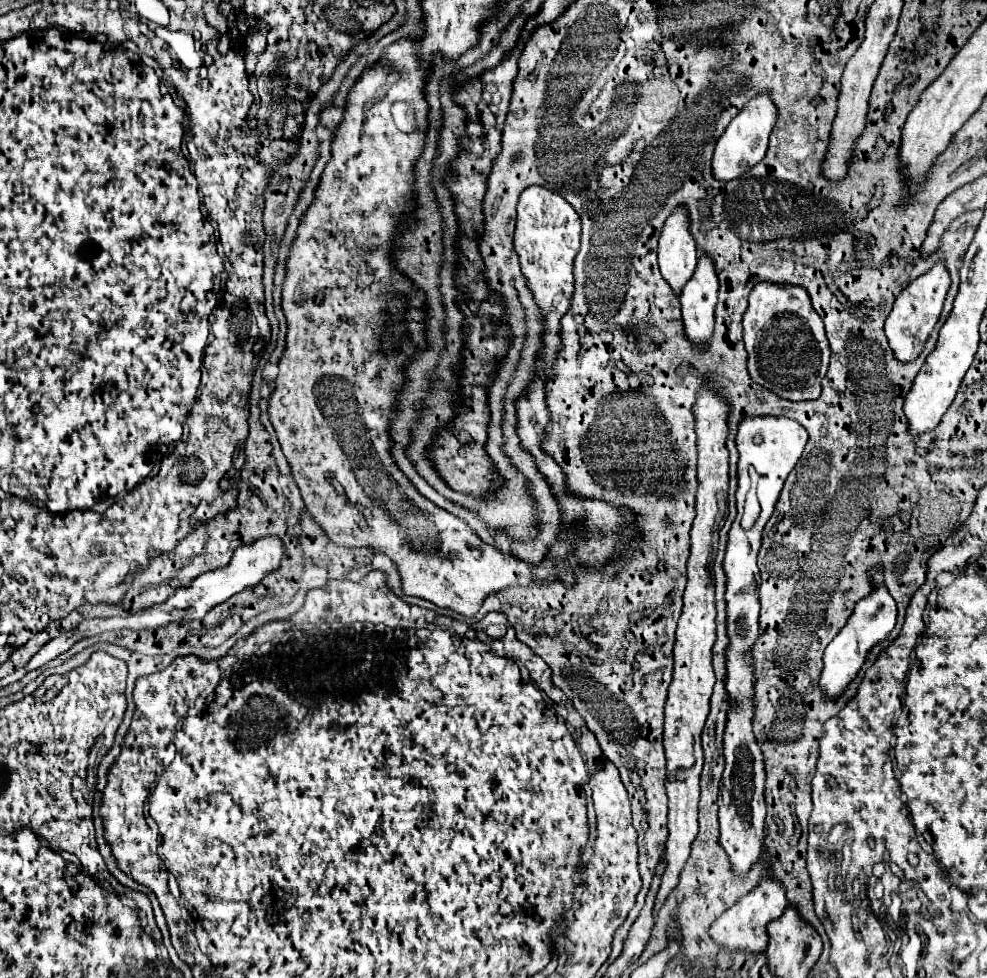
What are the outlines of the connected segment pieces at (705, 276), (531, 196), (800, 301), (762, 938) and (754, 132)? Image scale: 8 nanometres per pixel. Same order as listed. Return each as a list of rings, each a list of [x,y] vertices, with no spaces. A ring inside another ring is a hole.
[[[701,252],[691,280],[681,290],[681,310],[685,334],[691,342],[707,342],[713,334],[713,310],[717,304],[719,278],[711,256]]]
[[[529,186],[519,196],[513,242],[547,326],[559,326],[573,296],[573,260],[581,242],[581,216],[561,194],[543,186]]]
[[[757,282],[749,296],[749,308],[743,314],[743,340],[749,352],[749,374],[763,388],[787,400],[813,400],[821,394],[821,380],[829,368],[829,344],[821,316],[811,306],[811,298],[803,286]]]
[[[763,878],[755,890],[745,894],[735,906],[725,910],[709,928],[709,936],[721,950],[745,950],[749,954],[757,954],[765,950],[767,942],[767,924],[771,920],[781,918],[783,910],[787,906],[785,890],[781,882],[775,878]]]
[[[761,92],[755,98],[751,98],[743,110],[731,120],[727,130],[721,134],[721,138],[715,144],[715,154],[713,154],[713,172],[717,180],[733,180],[741,176],[745,170],[755,166],[765,158],[767,144],[769,144],[769,134],[773,126],[777,124],[779,112],[777,106],[771,100],[769,92]]]

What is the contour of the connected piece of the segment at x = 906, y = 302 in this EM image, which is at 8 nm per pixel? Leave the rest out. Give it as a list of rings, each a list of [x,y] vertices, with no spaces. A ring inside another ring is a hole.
[[[937,262],[929,272],[915,278],[895,300],[891,314],[885,320],[885,334],[889,338],[889,346],[893,348],[897,360],[913,360],[921,354],[925,340],[929,338],[935,322],[939,320],[939,314],[943,310],[945,296],[949,292],[951,278],[949,270],[943,262]]]

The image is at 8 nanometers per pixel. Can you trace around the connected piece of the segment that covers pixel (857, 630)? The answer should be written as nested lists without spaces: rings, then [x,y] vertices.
[[[871,572],[871,574],[873,574],[873,582],[877,586],[875,592],[855,604],[853,614],[849,616],[847,624],[841,628],[841,632],[825,648],[825,654],[823,654],[825,666],[823,666],[823,672],[821,672],[821,678],[819,678],[819,688],[821,688],[823,696],[829,698],[829,700],[837,700],[847,690],[851,680],[861,670],[871,648],[875,644],[883,642],[897,624],[897,604],[893,600],[893,596],[887,592],[887,588],[883,586],[881,572]]]

